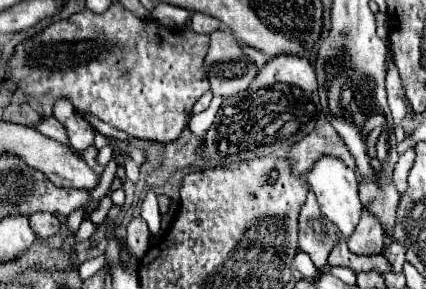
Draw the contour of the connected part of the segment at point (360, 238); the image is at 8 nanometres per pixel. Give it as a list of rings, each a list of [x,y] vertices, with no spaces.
[[[368,211],[362,213],[360,225],[346,239],[348,249],[356,255],[378,255],[382,241],[384,241],[384,237],[380,233],[380,223]]]

